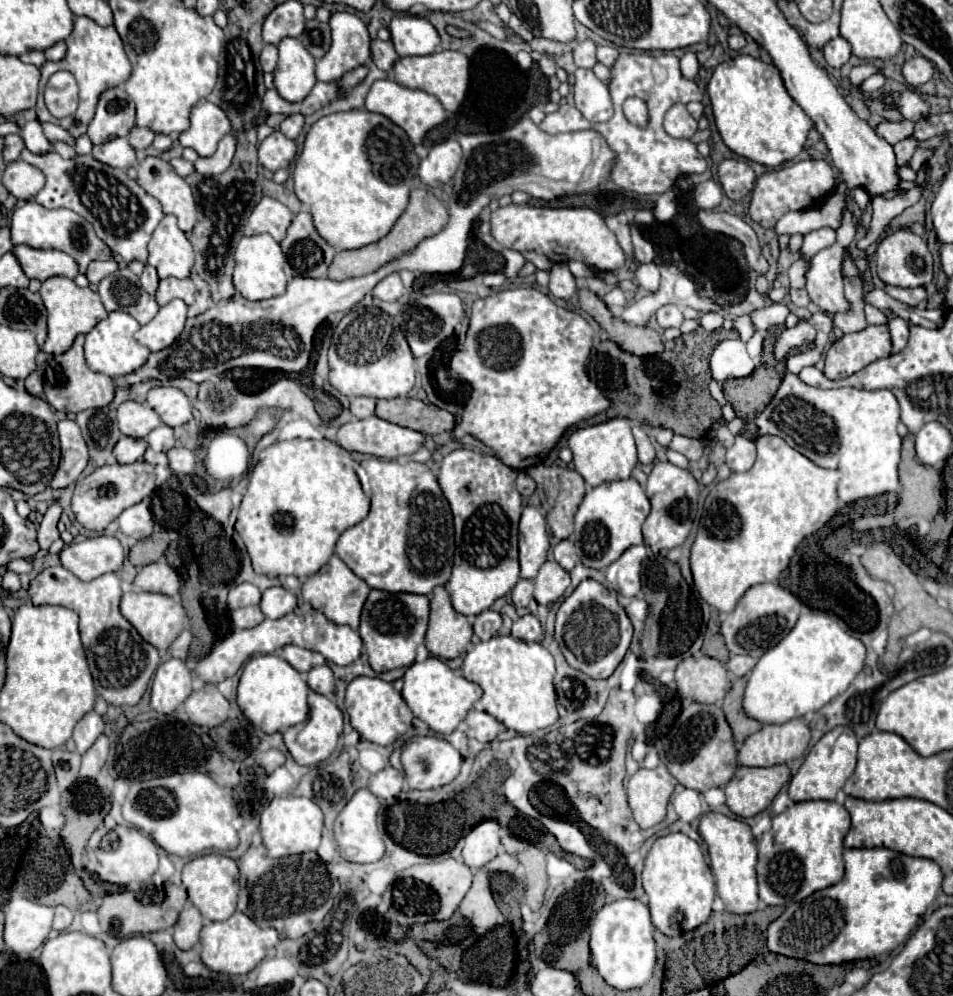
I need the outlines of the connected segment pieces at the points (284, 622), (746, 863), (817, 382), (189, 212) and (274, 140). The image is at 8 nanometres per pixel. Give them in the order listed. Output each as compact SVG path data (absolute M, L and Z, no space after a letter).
M312 610L312 612L306 612L306 614L290 612L290 614L286 614L278 620L266 618L262 624L258 624L254 628L236 630L234 634L230 634L222 642L218 642L214 646L214 650L210 652L210 656L206 656L204 660L198 662L196 674L206 682L216 684L216 682L220 682L228 676L234 676L250 656L254 656L254 654L274 654L276 650L284 648L286 644L294 644L294 646L302 646L302 648L320 652L328 662L334 662L338 666L352 664L362 652L362 638L350 626L334 624L332 620L328 620L318 610Z
M708 812L700 818L698 828L702 840L708 846L712 872L716 876L718 896L726 908L734 914L750 914L758 908L758 884L756 884L756 838L744 820L730 818L718 812Z
M804 368L800 374L800 380L804 380L806 384L810 384L810 386L816 386L816 388L834 388L834 382L832 380L828 380L826 378L826 374L824 372L820 372L818 368Z
M146 156L140 164L138 164L138 184L150 194L154 196L160 204L162 204L162 210L164 214L174 214L178 218L178 226L180 230L184 232L190 232L196 224L196 208L198 204L194 201L192 195L192 188L188 186L188 182L178 176L174 172L174 168L170 168L170 162L164 160L164 158L158 158L158 156Z
M272 132L266 140L258 144L258 162L276 172L280 168L288 168L296 156L294 140L282 136L282 132Z

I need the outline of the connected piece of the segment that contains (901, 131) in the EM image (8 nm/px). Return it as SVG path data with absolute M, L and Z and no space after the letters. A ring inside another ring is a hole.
M886 120L886 122L880 122L874 128L874 132L878 132L878 136L884 138L886 142L896 144L896 142L914 134L914 122L910 122L910 120Z

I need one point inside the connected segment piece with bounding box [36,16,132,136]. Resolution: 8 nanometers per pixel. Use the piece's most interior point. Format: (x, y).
(95, 55)

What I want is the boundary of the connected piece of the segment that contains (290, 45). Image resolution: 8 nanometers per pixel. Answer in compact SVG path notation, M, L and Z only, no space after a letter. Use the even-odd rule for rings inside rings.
M296 38L280 40L280 60L274 70L274 86L288 102L300 102L316 84L314 58Z

